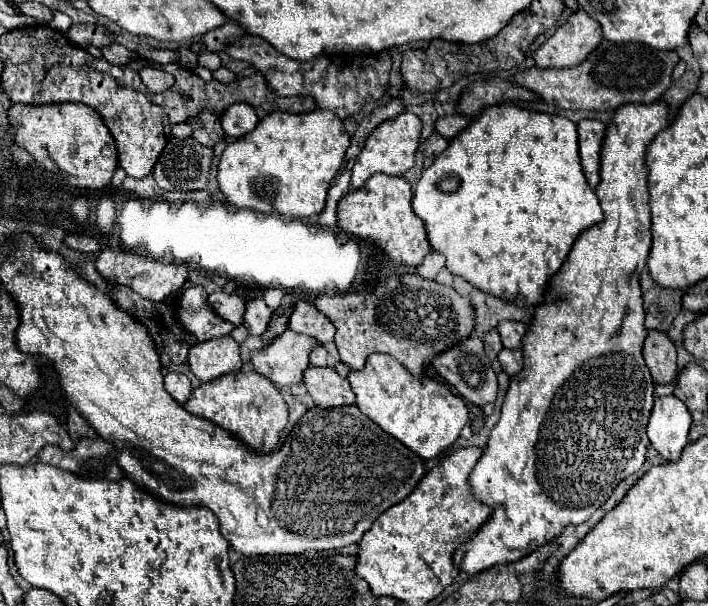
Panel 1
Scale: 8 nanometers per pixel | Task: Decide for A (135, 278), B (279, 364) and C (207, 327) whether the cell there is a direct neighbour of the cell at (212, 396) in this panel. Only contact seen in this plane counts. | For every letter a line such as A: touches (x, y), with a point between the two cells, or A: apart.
A: apart
B: touches (267, 378)
C: apart

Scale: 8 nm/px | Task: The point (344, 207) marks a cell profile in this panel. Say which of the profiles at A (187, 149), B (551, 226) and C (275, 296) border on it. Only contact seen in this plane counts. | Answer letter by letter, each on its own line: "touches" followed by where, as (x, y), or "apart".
A: apart
B: touches (420, 219)
C: apart

